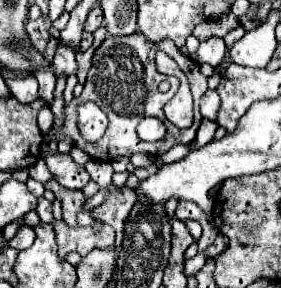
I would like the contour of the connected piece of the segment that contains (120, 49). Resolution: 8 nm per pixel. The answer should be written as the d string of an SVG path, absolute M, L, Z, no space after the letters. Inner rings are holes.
M130 34L130 36L108 36L100 48L96 48L94 52L94 58L92 58L92 68L88 72L88 78L86 78L86 84L84 84L84 92L80 98L72 100L64 112L66 112L66 122L64 122L64 128L60 132L48 132L46 138L50 140L52 136L56 136L58 140L62 138L70 138L74 142L74 146L78 146L80 150L88 152L92 158L96 160L112 160L116 156L132 156L136 152L144 152L144 154L150 154L150 156L160 156L164 154L166 150L170 150L174 144L178 142L192 142L194 136L196 136L196 130L200 126L200 108L198 108L198 102L202 98L202 94L208 90L206 86L206 76L202 76L200 72L200 66L198 62L190 60L188 56L184 56L180 52L180 48L176 48L176 44L172 40L162 40L160 44L152 44L144 34ZM156 50L164 50L170 58L174 58L176 62L184 62L184 74L190 78L190 86L192 86L192 96L194 96L194 122L190 128L176 128L172 122L166 120L164 116L164 110L162 106L172 98L172 78L170 76L164 76L156 70L156 64L154 64L154 56L156 56ZM162 80L168 80L170 82L170 90L168 92L160 92L158 90L158 84ZM84 102L94 102L98 104L106 116L110 118L110 124L108 124L108 130L106 134L98 140L98 142L86 142L82 136L80 136L80 130L78 130L78 112L76 108ZM144 116L156 116L160 118L168 132L162 140L158 142L142 142L136 134L136 126L140 122L140 118Z

